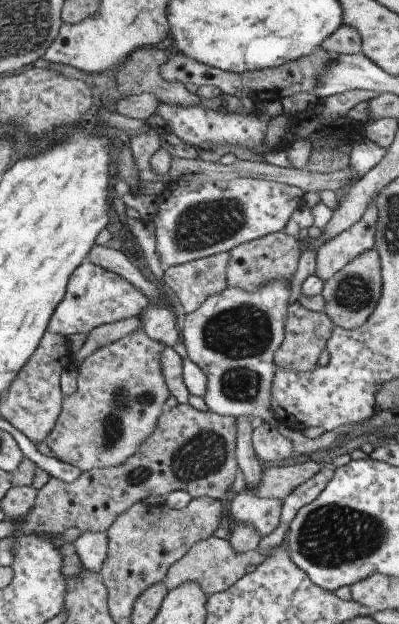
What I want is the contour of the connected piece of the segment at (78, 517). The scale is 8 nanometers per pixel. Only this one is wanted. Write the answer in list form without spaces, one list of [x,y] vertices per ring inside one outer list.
[[[181,403],[174,406],[174,408],[163,408],[157,418],[157,422],[153,432],[140,442],[138,449],[129,457],[126,458],[121,464],[117,466],[103,467],[102,469],[91,469],[88,471],[80,471],[79,476],[71,482],[63,482],[62,480],[49,477],[49,480],[39,489],[36,490],[36,497],[34,505],[31,510],[27,512],[26,516],[22,518],[22,525],[20,528],[22,535],[43,535],[49,538],[56,538],[64,533],[66,530],[72,528],[78,528],[82,533],[103,533],[108,529],[108,526],[113,522],[114,518],[120,513],[120,511],[127,510],[134,502],[142,501],[145,497],[151,495],[157,495],[160,497],[166,497],[170,492],[182,490],[190,494],[190,498],[195,497],[209,497],[215,500],[229,499],[226,495],[230,493],[231,484],[233,484],[233,478],[235,476],[235,470],[237,470],[236,456],[234,448],[236,447],[236,420],[232,416],[225,416],[215,414],[211,411],[199,411],[191,407],[187,403]]]

